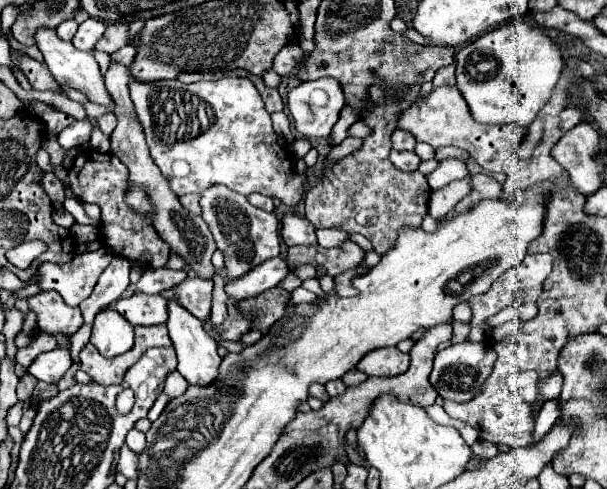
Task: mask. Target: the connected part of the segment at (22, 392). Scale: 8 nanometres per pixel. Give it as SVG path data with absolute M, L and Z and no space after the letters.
M26 374L25 376L23 376L16 388L16 395L18 400L26 401L27 399L29 399L37 382L38 380L30 374Z

